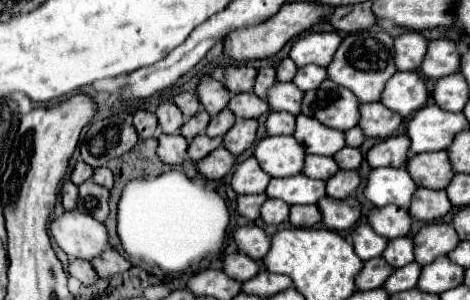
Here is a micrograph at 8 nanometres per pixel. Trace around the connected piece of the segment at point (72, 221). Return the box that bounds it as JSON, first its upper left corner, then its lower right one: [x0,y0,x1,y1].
[49,211,111,261]

